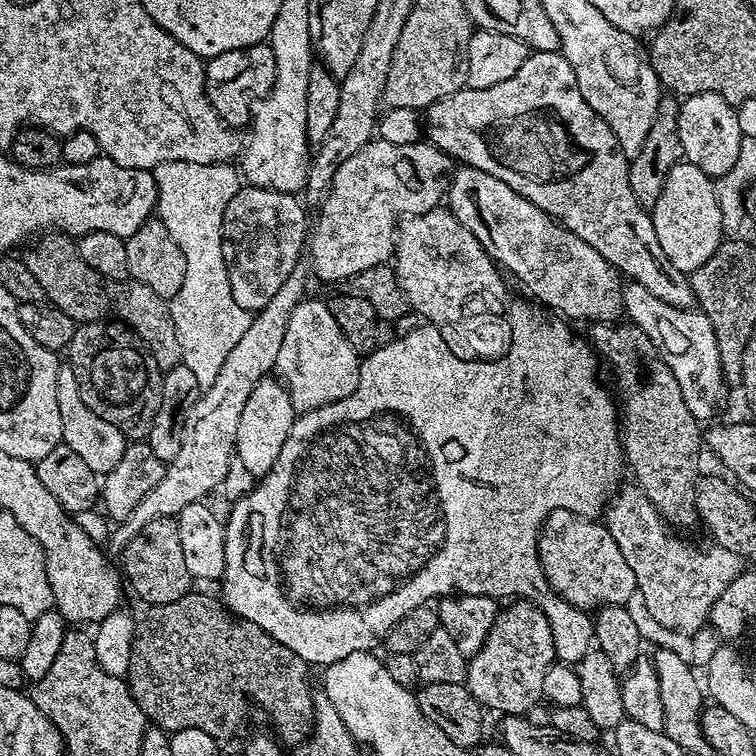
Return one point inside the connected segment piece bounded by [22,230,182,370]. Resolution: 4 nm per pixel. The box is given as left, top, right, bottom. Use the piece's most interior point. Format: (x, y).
(69, 285)

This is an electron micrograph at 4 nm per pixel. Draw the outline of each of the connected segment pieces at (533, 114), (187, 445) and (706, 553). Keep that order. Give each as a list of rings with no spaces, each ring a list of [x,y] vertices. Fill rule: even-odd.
[[[532,52],[526,62],[518,66],[514,78],[485,88],[462,87],[431,104],[426,109],[426,116],[427,143],[442,149],[461,165],[494,174],[494,178],[506,182],[510,190],[522,194],[522,198],[534,202],[538,210],[553,216],[563,228],[578,234],[582,242],[590,242],[590,246],[614,265],[617,272],[631,283],[646,286],[654,298],[662,298],[662,302],[670,302],[670,306],[679,308],[696,304],[691,279],[662,254],[649,209],[643,208],[638,198],[634,198],[634,190],[630,190],[629,157],[618,146],[614,130],[606,126],[597,112],[590,110],[586,98],[582,98],[578,90],[570,62],[566,62],[559,52]]]
[[[304,262],[290,270],[290,278],[286,278],[286,282],[282,282],[281,288],[274,293],[274,298],[270,298],[270,302],[266,302],[266,306],[253,315],[246,334],[242,334],[234,350],[226,354],[226,362],[222,362],[218,378],[214,378],[209,388],[199,393],[184,413],[178,428],[178,443],[162,474],[162,482],[158,482],[158,486],[154,486],[154,490],[142,498],[142,502],[125,520],[113,527],[116,529],[112,532],[112,548],[116,554],[123,553],[130,538],[134,538],[134,534],[138,534],[146,522],[154,522],[154,518],[176,517],[185,506],[190,506],[190,502],[204,500],[219,489],[236,454],[238,421],[246,406],[246,398],[250,398],[250,390],[254,390],[254,386],[258,386],[258,382],[275,369],[278,353],[282,351],[282,338],[286,338],[286,326],[290,326],[290,314],[294,314],[294,310],[306,298],[307,292],[304,291],[308,288],[308,276],[310,280],[310,268]]]
[[[628,482],[619,492],[620,489],[603,509],[602,523],[610,530],[610,538],[618,542],[618,550],[622,550],[634,574],[639,599],[642,598],[654,623],[684,636],[694,635],[703,624],[709,623],[712,607],[722,590],[740,576],[740,556],[719,546],[703,548],[683,540],[680,537],[683,535],[673,531],[635,483]]]

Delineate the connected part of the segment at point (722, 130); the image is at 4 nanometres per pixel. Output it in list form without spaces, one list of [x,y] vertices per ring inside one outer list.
[[[694,94],[687,97],[680,104],[680,113],[678,114],[678,130],[676,131],[680,139],[680,150],[683,159],[687,163],[698,166],[707,176],[719,178],[726,174],[736,162],[738,162],[739,146],[744,136],[738,130],[738,114],[736,108],[726,102],[718,94]]]

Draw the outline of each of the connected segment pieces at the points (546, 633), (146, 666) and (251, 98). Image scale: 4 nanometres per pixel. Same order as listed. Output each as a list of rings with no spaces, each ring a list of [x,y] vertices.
[[[516,598],[499,609],[494,626],[490,626],[490,634],[486,634],[486,642],[467,661],[466,683],[470,694],[485,709],[500,712],[504,716],[523,716],[535,704],[541,703],[544,691],[542,682],[546,678],[546,670],[557,659],[553,635],[546,615],[525,598]]]
[[[193,590],[187,592],[182,598],[178,598],[178,602],[153,604],[147,609],[148,613],[145,614],[144,621],[141,619],[136,626],[136,637],[132,643],[132,653],[130,654],[130,670],[126,677],[128,689],[132,691],[134,702],[138,702],[142,714],[149,722],[155,727],[163,728],[169,734],[178,730],[194,730],[197,728],[198,730],[206,730],[206,734],[213,736],[217,742],[224,742],[227,736],[234,735],[243,726],[244,719],[248,716],[248,700],[253,700],[272,719],[273,729],[271,728],[271,731],[281,745],[295,746],[303,744],[312,735],[312,715],[316,712],[312,705],[314,685],[308,681],[310,665],[302,658],[298,658],[298,654],[294,654],[286,646],[282,646],[282,642],[278,642],[273,636],[266,634],[266,630],[262,630],[254,622],[234,618],[227,607],[219,599],[216,600],[203,596],[199,590]]]
[[[265,42],[211,57],[204,66],[204,91],[222,122],[240,130],[249,123],[256,101],[268,95],[274,86],[275,77],[274,50],[271,43]]]

